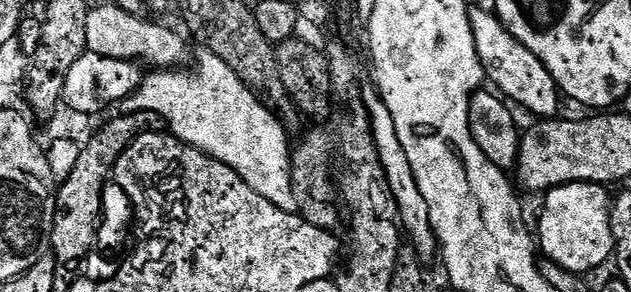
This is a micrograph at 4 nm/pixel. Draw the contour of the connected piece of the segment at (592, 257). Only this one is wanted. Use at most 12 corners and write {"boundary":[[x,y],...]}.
{"boundary":[[559,184],[542,197],[537,244],[578,274],[615,254],[608,189]]}

